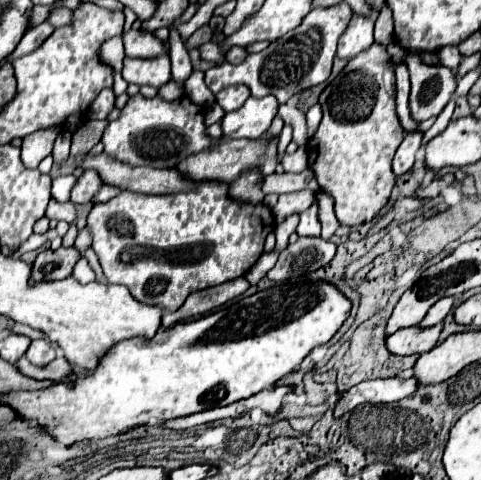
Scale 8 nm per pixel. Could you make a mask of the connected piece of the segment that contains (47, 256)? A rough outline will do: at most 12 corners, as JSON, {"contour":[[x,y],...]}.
{"contour":[[44,249],[32,265],[32,283],[66,279],[80,253]]}

